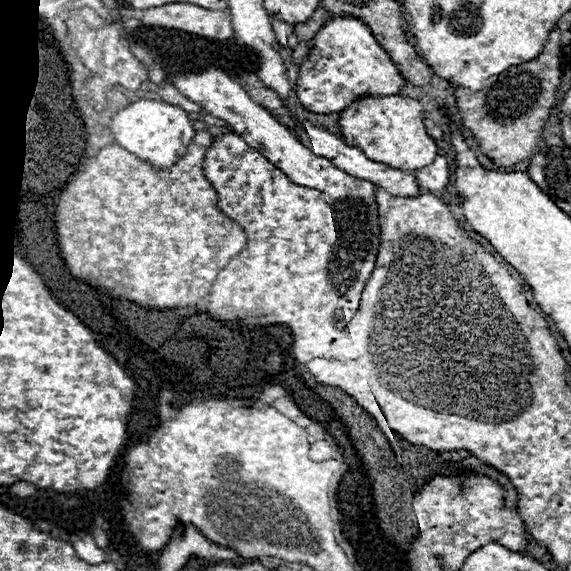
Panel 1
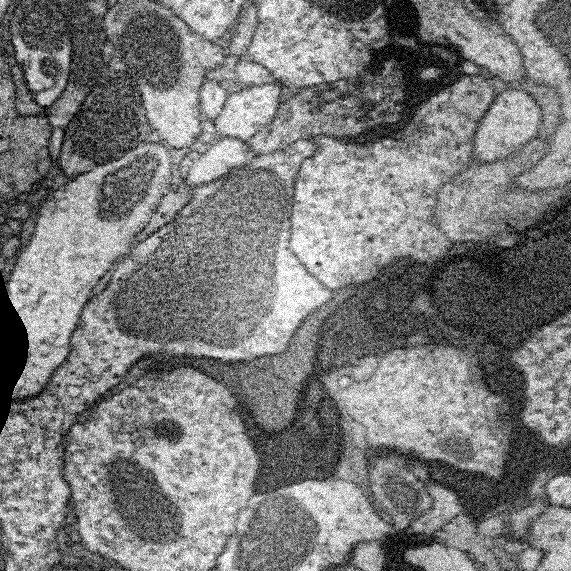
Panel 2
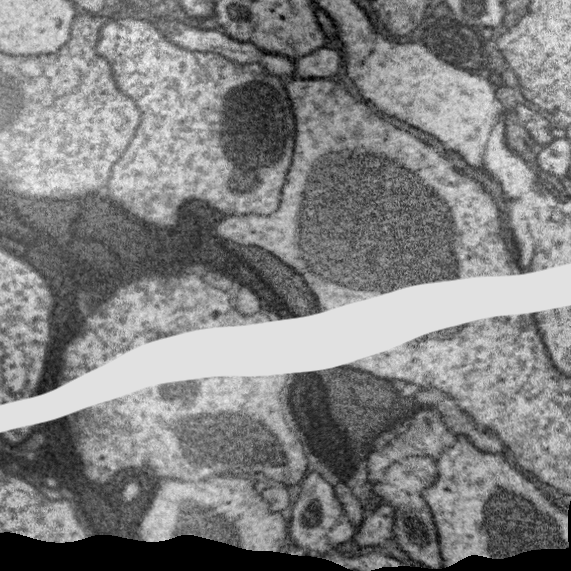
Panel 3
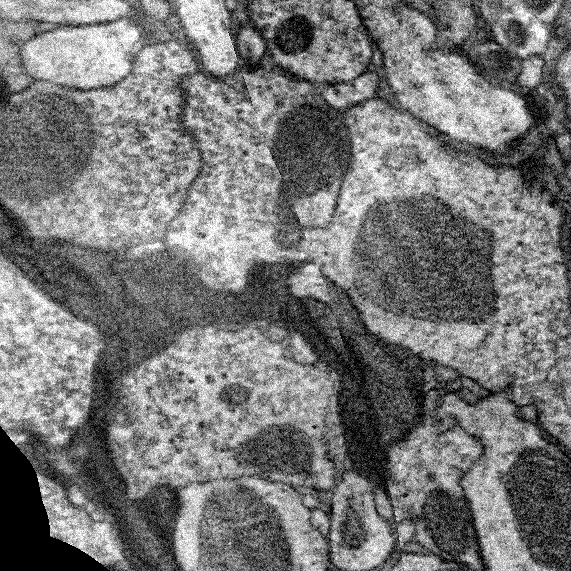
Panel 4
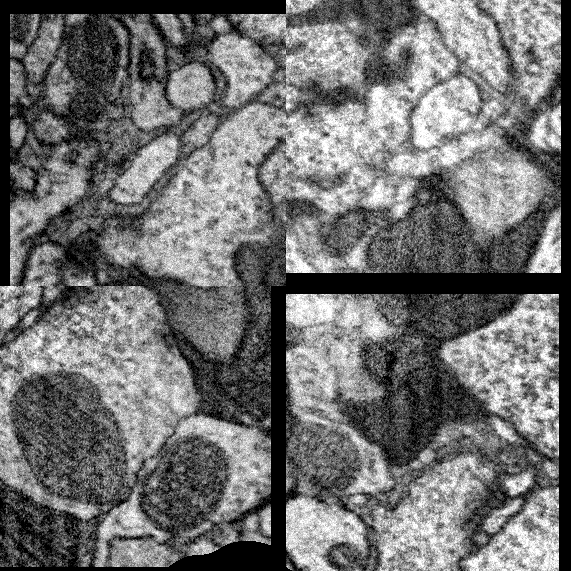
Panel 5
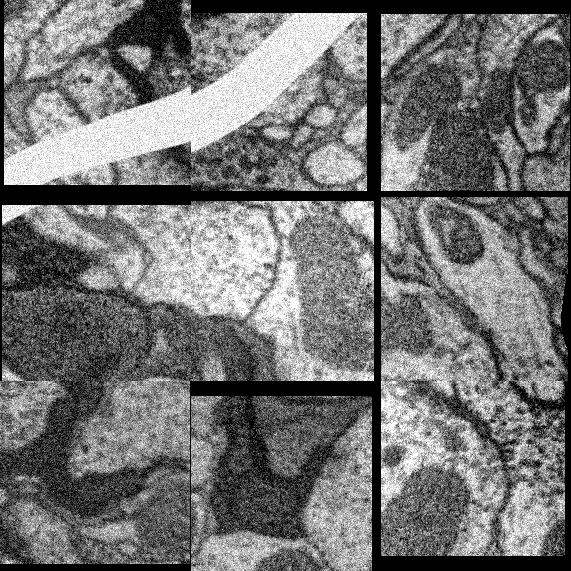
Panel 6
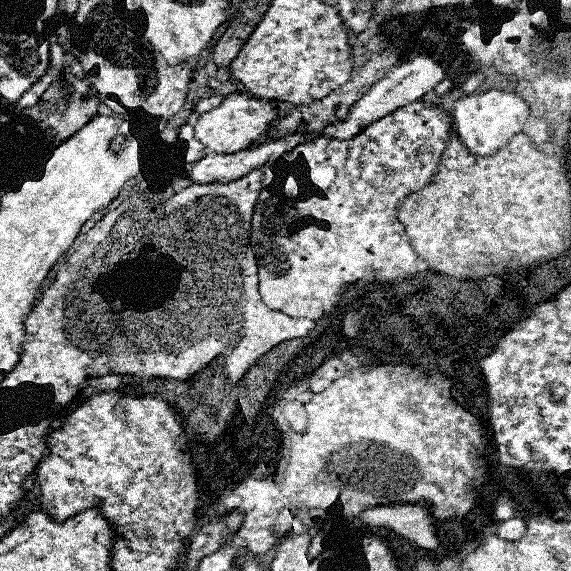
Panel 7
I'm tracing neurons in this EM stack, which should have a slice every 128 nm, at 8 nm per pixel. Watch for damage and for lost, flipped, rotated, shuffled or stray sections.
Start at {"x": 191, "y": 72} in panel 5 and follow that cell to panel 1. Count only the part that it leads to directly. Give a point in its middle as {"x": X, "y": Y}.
{"x": 390, "y": 129}

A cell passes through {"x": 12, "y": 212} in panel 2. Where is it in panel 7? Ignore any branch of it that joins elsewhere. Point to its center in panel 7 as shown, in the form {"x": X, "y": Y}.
{"x": 62, "y": 110}

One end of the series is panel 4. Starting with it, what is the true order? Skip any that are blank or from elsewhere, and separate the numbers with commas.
4, 3, 1, 7, 2, 6, 5

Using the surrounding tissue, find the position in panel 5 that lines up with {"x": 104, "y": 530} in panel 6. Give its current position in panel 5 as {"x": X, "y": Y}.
{"x": 384, "y": 487}

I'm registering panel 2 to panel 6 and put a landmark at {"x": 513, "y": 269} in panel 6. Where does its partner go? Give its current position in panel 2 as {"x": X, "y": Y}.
{"x": 56, "y": 232}

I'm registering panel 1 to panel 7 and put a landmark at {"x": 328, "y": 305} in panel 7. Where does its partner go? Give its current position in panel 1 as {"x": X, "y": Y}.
{"x": 298, "y": 348}

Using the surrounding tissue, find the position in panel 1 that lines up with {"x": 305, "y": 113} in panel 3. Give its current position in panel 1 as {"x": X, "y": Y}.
{"x": 400, "y": 223}

